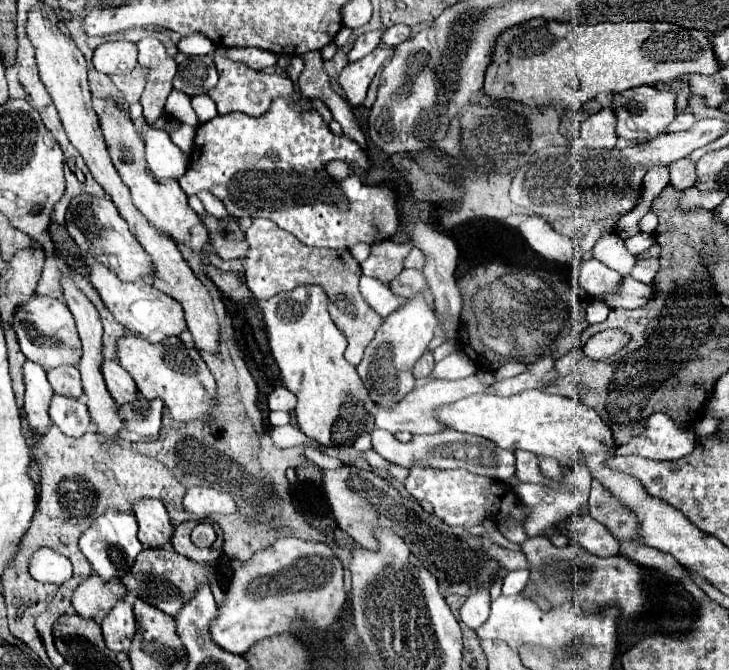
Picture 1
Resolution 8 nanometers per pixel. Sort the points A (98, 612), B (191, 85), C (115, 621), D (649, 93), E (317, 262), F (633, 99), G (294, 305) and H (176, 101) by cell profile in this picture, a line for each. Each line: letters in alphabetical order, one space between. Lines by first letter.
A
B
C
D F
E
G
H

